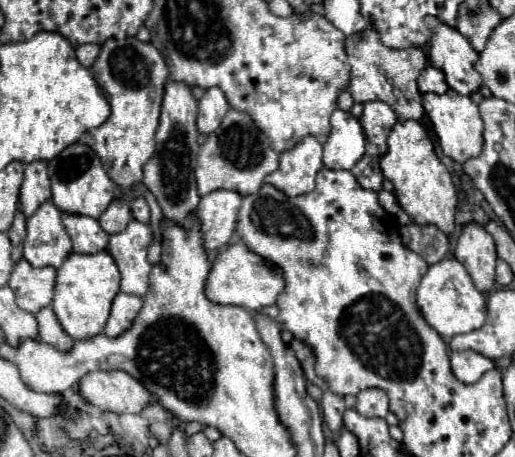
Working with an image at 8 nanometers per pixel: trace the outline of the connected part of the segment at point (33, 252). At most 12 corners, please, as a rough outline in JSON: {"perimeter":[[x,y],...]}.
{"perimeter":[[45,201],[27,219],[23,257],[59,267],[71,253],[61,211]]}

